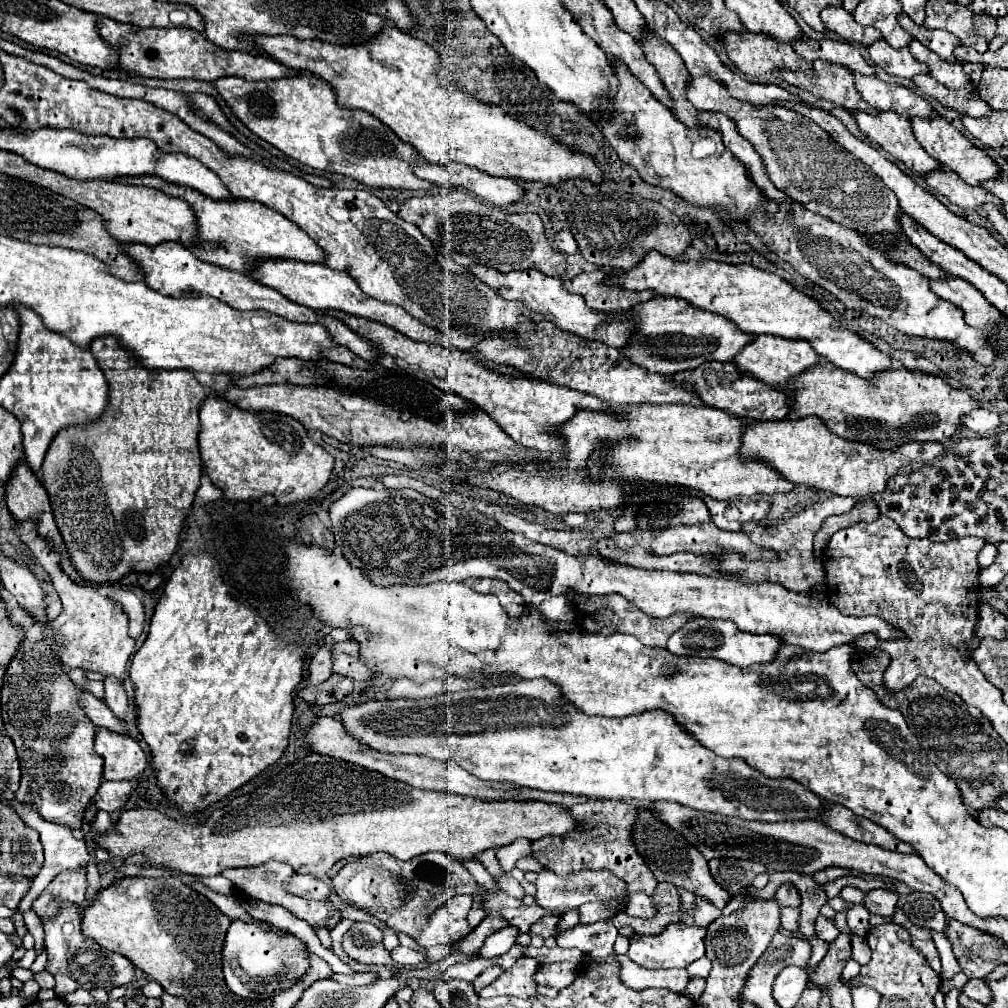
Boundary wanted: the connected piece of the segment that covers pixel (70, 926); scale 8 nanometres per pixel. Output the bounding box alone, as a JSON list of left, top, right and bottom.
[43,902,135,996]

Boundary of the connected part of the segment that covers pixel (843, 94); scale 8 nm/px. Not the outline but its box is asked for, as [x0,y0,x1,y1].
[781,60,877,114]

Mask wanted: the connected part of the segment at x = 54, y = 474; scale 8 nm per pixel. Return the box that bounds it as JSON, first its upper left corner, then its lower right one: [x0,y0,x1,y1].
[41,336,209,584]

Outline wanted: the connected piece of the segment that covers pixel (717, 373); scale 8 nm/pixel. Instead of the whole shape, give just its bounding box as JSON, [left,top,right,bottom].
[673,362,791,422]

